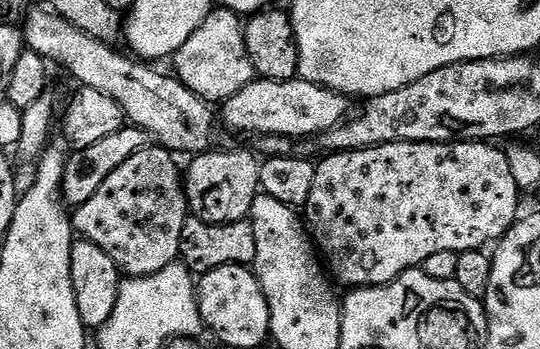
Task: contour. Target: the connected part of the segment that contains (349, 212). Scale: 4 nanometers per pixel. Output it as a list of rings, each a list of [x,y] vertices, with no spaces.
[[[457,140],[450,144],[415,144],[414,142],[394,142],[386,146],[374,146],[357,152],[334,152],[323,157],[324,161],[316,164],[314,187],[310,190],[310,198],[306,205],[306,227],[311,239],[337,285],[345,284],[345,289],[377,288],[383,284],[394,283],[402,273],[412,268],[420,268],[433,254],[450,250],[451,252],[474,252],[483,249],[484,244],[498,242],[512,229],[518,219],[516,211],[520,208],[522,190],[518,182],[514,182],[510,171],[508,153],[492,142],[479,140]]]

